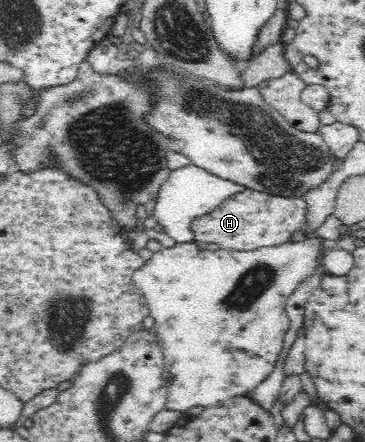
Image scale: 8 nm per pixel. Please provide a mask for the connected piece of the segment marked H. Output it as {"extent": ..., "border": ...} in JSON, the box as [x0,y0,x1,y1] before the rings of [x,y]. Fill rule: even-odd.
{"extent":[189,186,306,250],"border":[[[241,186],[240,190],[224,198],[215,208],[194,216],[189,230],[194,244],[216,243],[225,250],[251,250],[260,246],[284,243],[306,223],[305,197],[280,196]]]}

